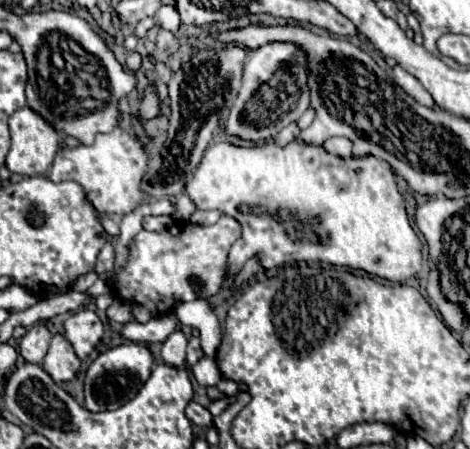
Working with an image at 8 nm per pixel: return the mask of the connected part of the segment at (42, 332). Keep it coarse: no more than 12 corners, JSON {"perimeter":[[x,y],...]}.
{"perimeter":[[44,323],[26,331],[20,355],[40,365],[50,347],[50,331]]}

